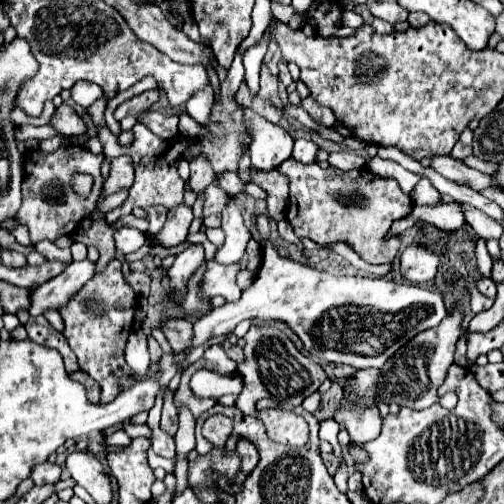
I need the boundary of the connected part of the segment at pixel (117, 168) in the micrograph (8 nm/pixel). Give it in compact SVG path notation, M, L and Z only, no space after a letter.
M115 157L111 159L111 173L109 179L105 179L103 185L103 193L111 195L123 187L131 187L133 183L133 161L129 161L129 157Z

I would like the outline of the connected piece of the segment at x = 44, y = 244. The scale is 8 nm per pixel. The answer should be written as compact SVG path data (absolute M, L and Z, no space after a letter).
M41 241L41 243L35 245L35 249L49 261L69 261L71 259L71 251L69 249L59 249L51 241Z

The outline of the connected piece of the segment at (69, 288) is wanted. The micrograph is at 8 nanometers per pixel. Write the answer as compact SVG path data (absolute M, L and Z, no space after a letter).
M73 261L61 275L49 279L31 293L31 315L37 317L51 309L63 309L67 301L81 291L81 285L93 277L93 273L95 265L91 261Z

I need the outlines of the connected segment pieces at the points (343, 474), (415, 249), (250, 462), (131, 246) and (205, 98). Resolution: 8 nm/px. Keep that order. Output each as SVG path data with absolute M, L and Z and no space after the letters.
M339 462L335 473L335 485L339 487L339 491L347 491L347 480L349 477L348 467L345 462Z
M409 245L401 255L401 275L409 283L431 281L435 277L437 265L439 265L439 259L431 251L419 245Z
M240 439L236 446L236 451L239 453L239 456L242 460L241 472L245 474L251 473L259 461L259 455L257 455L257 449L251 441L247 439Z
M121 227L115 231L115 247L121 253L133 253L147 241L145 233L131 227Z
M213 87L207 89L207 91L201 91L197 95L193 95L185 107L187 107L187 113L197 123L209 125L211 123L211 107L213 107Z

